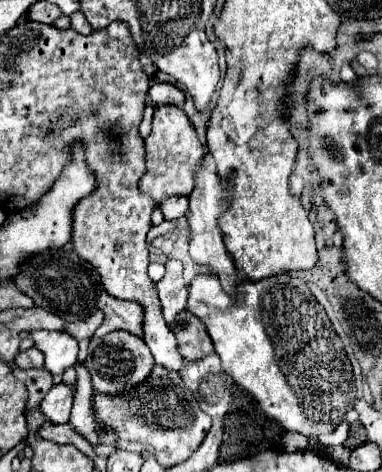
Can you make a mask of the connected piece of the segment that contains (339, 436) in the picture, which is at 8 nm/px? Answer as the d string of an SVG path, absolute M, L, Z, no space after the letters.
M343 420L333 432L327 432L327 434L321 434L318 436L319 442L324 447L342 445L348 438L349 435L349 422Z

